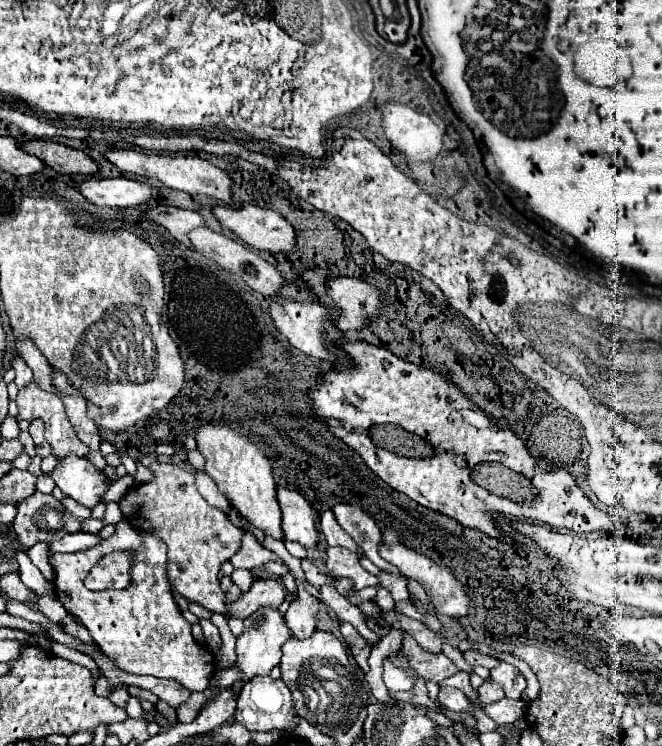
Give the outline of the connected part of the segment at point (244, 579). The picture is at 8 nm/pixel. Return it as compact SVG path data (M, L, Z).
M234 570L232 580L240 586L242 592L248 592L250 586L252 586L252 582L254 582L254 578L252 578L252 574L248 570Z

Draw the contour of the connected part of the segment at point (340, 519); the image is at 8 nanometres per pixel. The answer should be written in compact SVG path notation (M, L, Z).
M338 504L332 508L336 522L346 530L352 540L364 550L364 556L372 560L378 568L388 570L392 574L400 574L396 568L390 568L380 556L378 556L378 544L382 542L380 528L374 524L374 520L358 506L350 504Z

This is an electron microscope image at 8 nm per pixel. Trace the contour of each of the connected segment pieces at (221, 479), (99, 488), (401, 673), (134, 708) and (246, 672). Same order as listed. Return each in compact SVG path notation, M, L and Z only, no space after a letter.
M224 422L202 424L196 432L196 442L198 450L206 458L206 472L216 482L220 494L228 498L232 508L236 508L240 516L244 516L264 534L276 540L284 540L282 512L276 500L276 482L266 456L248 438L240 436L232 426Z
M66 456L66 460L56 466L50 476L66 496L88 508L94 508L100 502L100 496L108 490L108 484L102 480L102 472L86 458L78 456Z
M388 658L384 660L384 682L388 690L412 690L416 684L416 676L394 666Z
M131 696L125 706L125 710L128 716L131 716L135 719L143 720L144 710L140 704L139 698Z
M262 608L258 616L250 616L250 620L244 620L244 632L236 638L236 668L242 672L242 678L234 682L234 694L238 696L242 686L252 680L254 676L266 676L274 666L280 664L282 658L282 644L290 638L284 616L274 608Z

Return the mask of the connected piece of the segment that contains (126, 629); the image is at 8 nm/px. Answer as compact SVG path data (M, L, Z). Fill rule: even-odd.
M120 520L116 524L116 532L102 540L100 544L86 548L82 552L74 552L74 554L54 554L50 558L52 568L56 570L56 596L58 600L64 604L64 608L68 610L68 614L76 616L90 632L92 640L98 644L98 648L124 672L130 674L150 674L156 678L166 678L166 680L176 680L180 686L184 686L190 692L202 692L208 688L208 682L216 670L216 658L210 650L202 648L200 644L194 642L192 634L190 634L190 622L182 616L168 580L166 580L166 546L162 544L162 540L154 540L154 538L146 538L146 534L142 532L134 532L128 524L124 524L124 520ZM112 550L130 550L134 556L132 562L132 584L126 590L100 590L100 592L92 592L84 586L84 578L88 576L90 568L94 564L98 564L98 560L106 554L110 554Z

